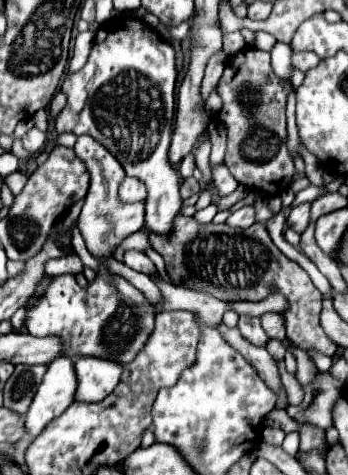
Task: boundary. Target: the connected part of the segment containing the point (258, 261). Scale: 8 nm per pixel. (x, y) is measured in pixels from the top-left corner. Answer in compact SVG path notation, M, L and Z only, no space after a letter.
M178 215L170 239L150 233L150 241L162 253L168 273L176 283L210 293L222 301L260 301L262 291L270 291L270 285L276 285L290 301L290 309L284 313L288 339L304 351L318 349L324 353L326 335L320 327L322 293L298 263L280 253L264 225L254 223L248 229L234 229L226 223L202 225L194 217Z

